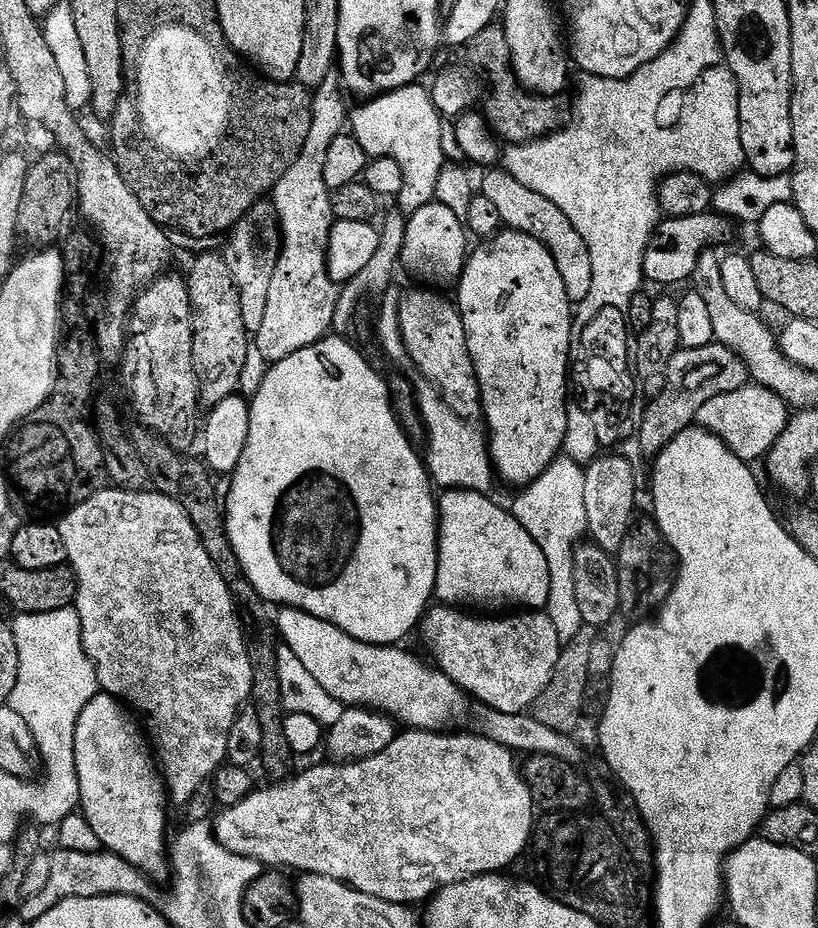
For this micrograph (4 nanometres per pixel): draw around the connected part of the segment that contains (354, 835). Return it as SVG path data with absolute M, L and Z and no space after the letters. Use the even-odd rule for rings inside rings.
M404 730L397 734L394 742L390 742L390 746L386 746L386 750L365 760L316 764L313 768L306 769L305 772L297 771L289 779L269 783L269 788L257 787L246 798L242 798L242 802L223 809L215 817L214 831L218 842L222 846L226 846L226 850L230 850L234 854L242 854L246 858L254 858L269 869L289 870L288 868L293 868L296 874L322 874L326 878L334 878L343 884L349 884L351 888L356 888L362 894L370 894L374 898L382 898L386 902L409 906L416 906L419 900L427 901L447 884L457 884L459 880L468 880L472 876L503 873L508 870L504 868L510 867L523 854L524 847L527 844L529 847L530 841L533 839L532 808L534 809L534 801L526 786L521 769L518 767L517 757L511 749L485 736L468 732L460 732L457 736L451 736L451 731L448 730L438 732Z

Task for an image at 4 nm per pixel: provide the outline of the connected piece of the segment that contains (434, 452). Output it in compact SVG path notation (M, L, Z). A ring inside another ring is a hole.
M420 378L414 384L414 395L418 401L420 418L423 431L428 432L428 456L426 452L426 467L429 477L437 489L451 490L453 488L468 488L471 492L491 493L492 480L494 481L494 469L492 466L492 453L488 450L488 441L485 433L475 427L475 423L461 418L450 410L450 406L440 396L440 392L430 381Z

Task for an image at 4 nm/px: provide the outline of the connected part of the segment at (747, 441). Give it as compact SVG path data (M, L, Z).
M746 383L738 390L730 390L730 394L718 394L718 398L710 398L702 410L698 410L696 424L708 429L730 449L739 460L753 462L767 457L768 451L778 442L778 438L786 430L790 419L790 409L778 394L766 390L761 384Z

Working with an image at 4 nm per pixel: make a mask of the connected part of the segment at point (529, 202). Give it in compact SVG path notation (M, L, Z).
M488 170L483 174L484 181L481 184L479 181L478 184L479 195L490 198L490 202L498 210L501 225L514 232L530 234L530 238L538 238L538 242L542 242L542 246L550 250L554 266L558 266L558 274L562 274L562 282L566 282L569 300L584 300L586 294L590 294L590 286L594 286L594 265L590 262L590 250L582 234L574 230L574 222L570 222L570 218L566 218L566 214L562 214L562 210L558 210L558 206L554 206L550 198L534 194L534 190L522 186L522 182L518 182L518 178L514 178L509 172Z

